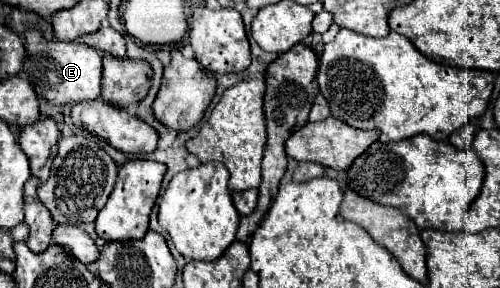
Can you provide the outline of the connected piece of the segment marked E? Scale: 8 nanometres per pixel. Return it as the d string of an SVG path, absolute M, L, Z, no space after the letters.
M28 30L24 34L26 58L20 70L20 76L26 78L36 94L42 94L52 104L70 104L92 100L100 96L100 74L102 74L102 54L86 46L78 40L60 42L60 40L46 40L40 30Z

